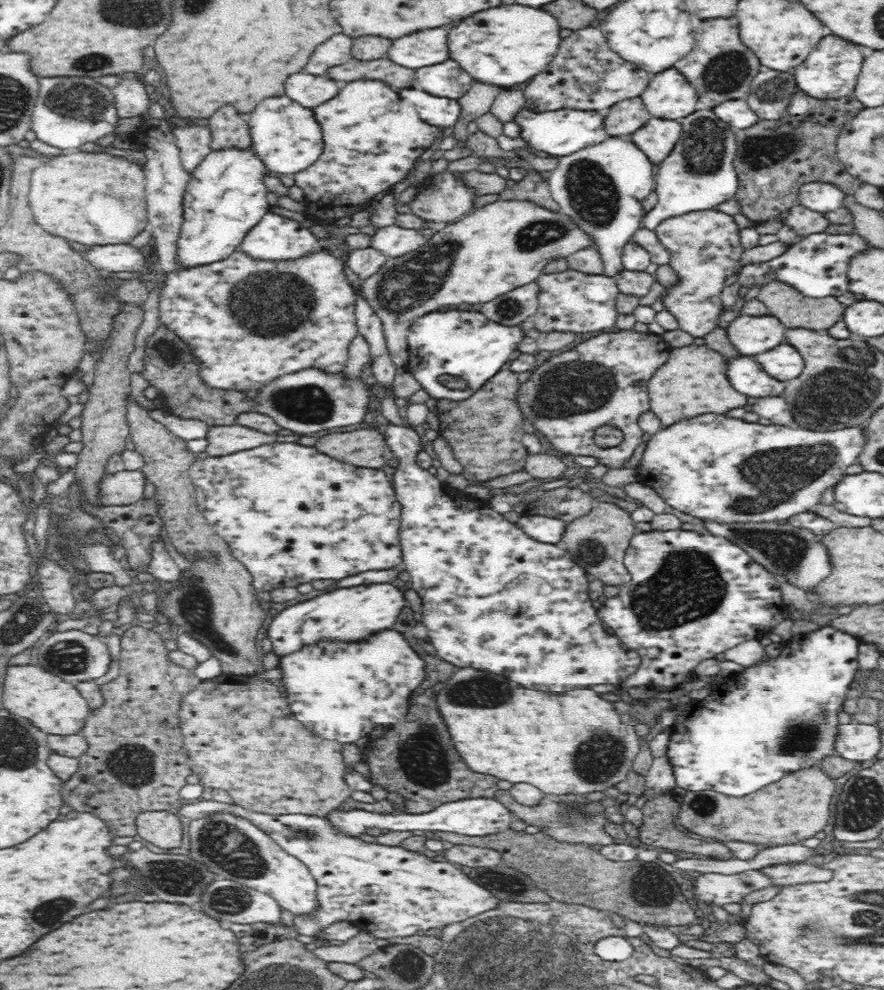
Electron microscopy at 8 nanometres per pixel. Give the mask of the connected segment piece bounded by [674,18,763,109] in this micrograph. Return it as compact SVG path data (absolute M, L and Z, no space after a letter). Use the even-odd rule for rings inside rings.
M718 18L718 20L704 20L694 28L696 46L694 50L676 62L678 68L688 82L696 88L700 102L704 102L709 109L718 104L734 99L745 99L750 90L752 80L763 68L748 50L738 36L738 20L736 18Z

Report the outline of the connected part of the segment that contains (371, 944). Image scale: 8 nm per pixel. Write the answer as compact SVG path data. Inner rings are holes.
M358 932L354 939L344 943L319 943L319 947L313 952L326 963L343 962L357 965L366 956L373 955L379 950L376 940L373 940L368 932Z

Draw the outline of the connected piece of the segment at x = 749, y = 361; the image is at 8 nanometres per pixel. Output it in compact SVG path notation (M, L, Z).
M740 355L730 360L728 378L732 386L746 396L764 398L764 396L782 396L784 393L785 381L772 380L772 376L764 372L760 364L756 364L756 359L750 356Z

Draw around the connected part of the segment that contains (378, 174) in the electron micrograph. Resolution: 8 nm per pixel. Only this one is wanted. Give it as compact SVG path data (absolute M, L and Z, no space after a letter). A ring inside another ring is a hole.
M356 80L356 82L350 82L350 84L343 84L342 86L344 86L344 88L341 87L340 92L337 93L338 96L332 97L328 102L317 106L316 110L314 110L314 112L316 112L316 120L320 120L320 126L322 126L320 130L322 130L322 134L324 134L324 156L320 156L320 160L318 160L312 168L308 168L308 172L297 172L292 176L296 186L304 191L304 215L313 223L324 222L326 225L333 224L340 220L340 218L352 216L359 209L370 205L370 202L372 202L378 194L389 191L395 184L398 184L400 180L403 180L410 173L414 172L416 166L418 166L418 157L422 156L422 153L431 146L432 142L436 140L438 132L441 131L439 127L432 126L427 122L422 122L420 116L418 116L418 112L416 112L414 108L406 106L406 104L402 102L402 98L400 98L390 86L386 86L386 84L380 82L380 80Z

